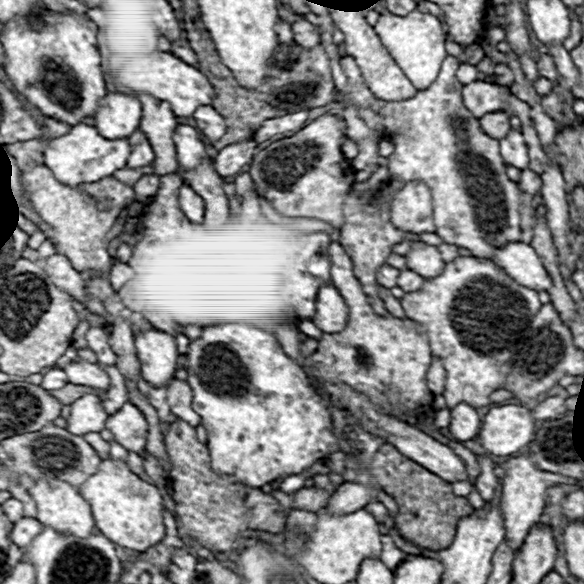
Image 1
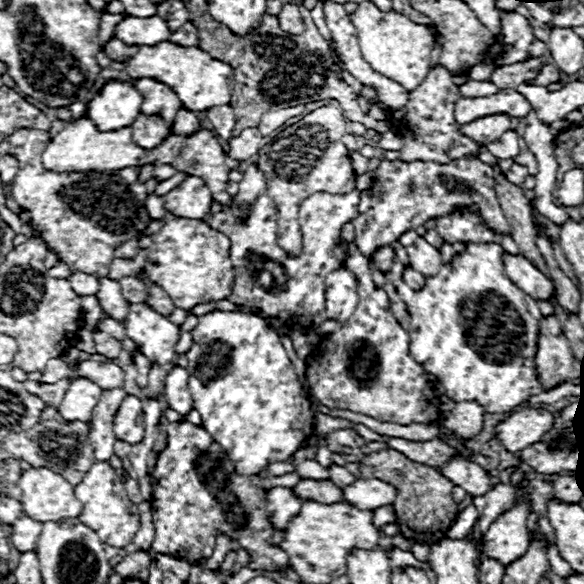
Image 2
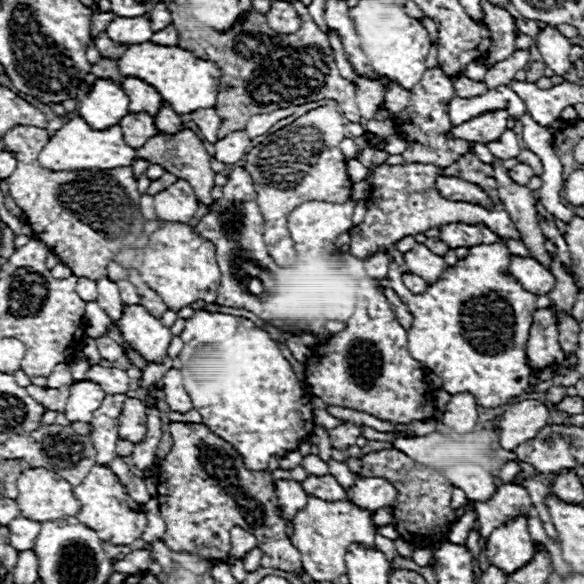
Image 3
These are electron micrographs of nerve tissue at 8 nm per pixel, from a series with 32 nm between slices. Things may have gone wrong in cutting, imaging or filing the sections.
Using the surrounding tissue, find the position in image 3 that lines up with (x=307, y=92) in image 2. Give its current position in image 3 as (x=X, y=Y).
(x=302, y=93)

